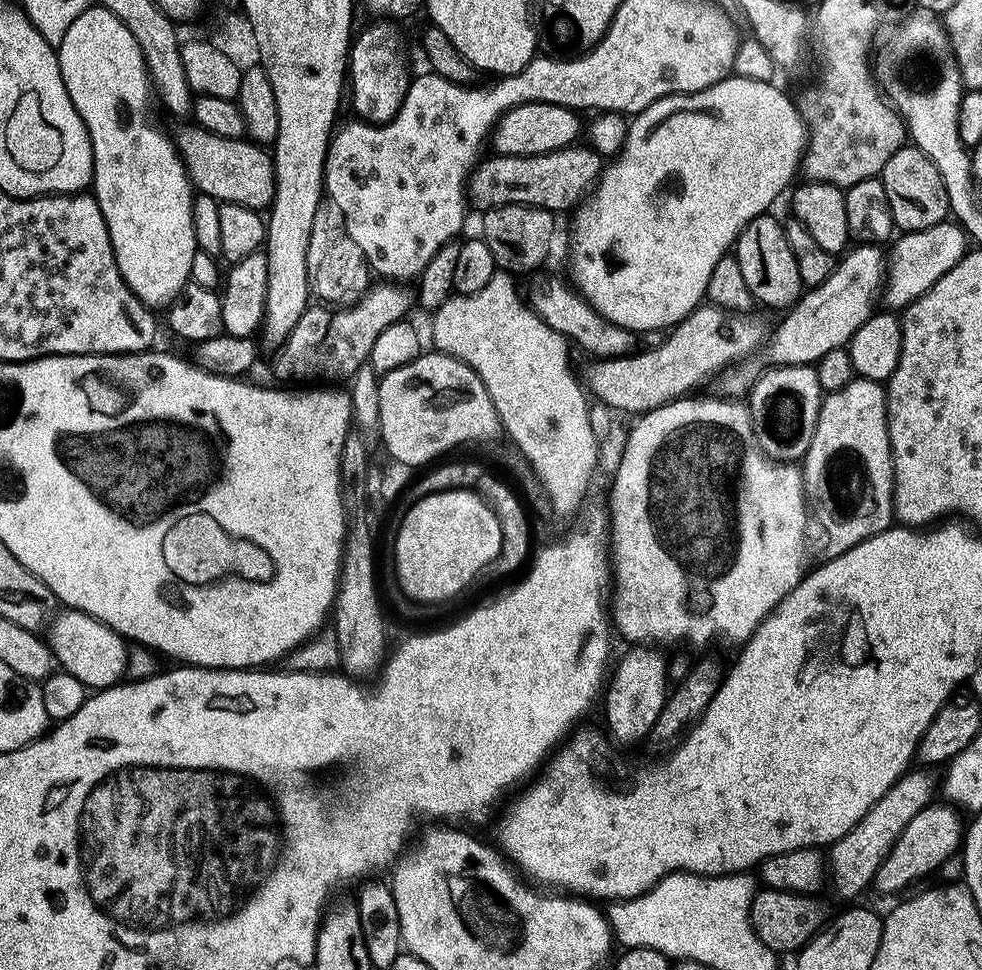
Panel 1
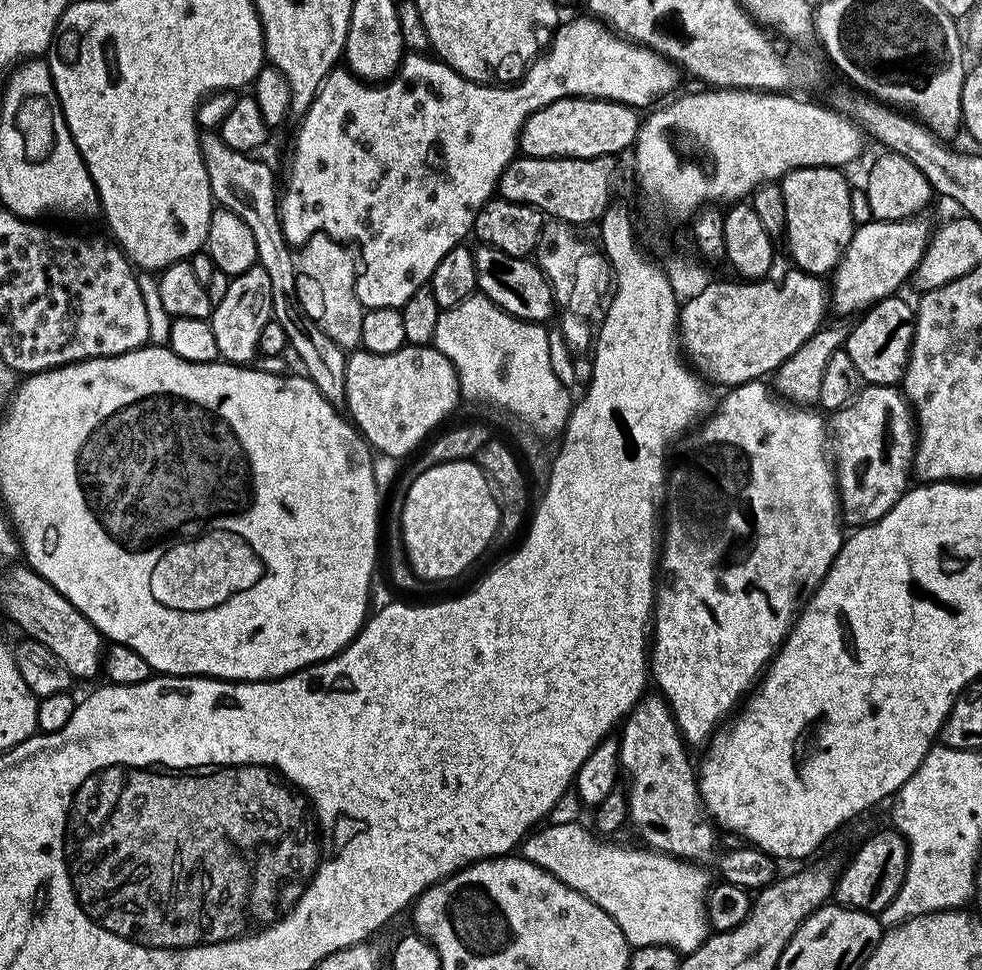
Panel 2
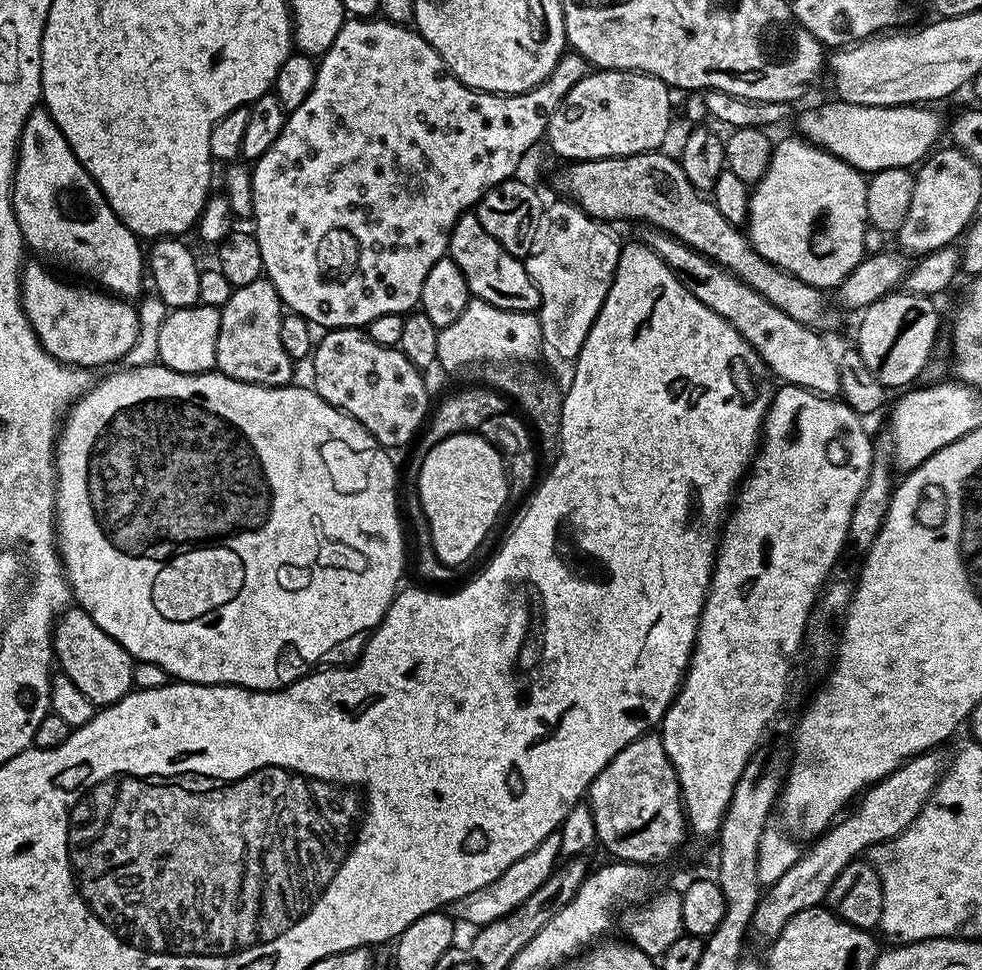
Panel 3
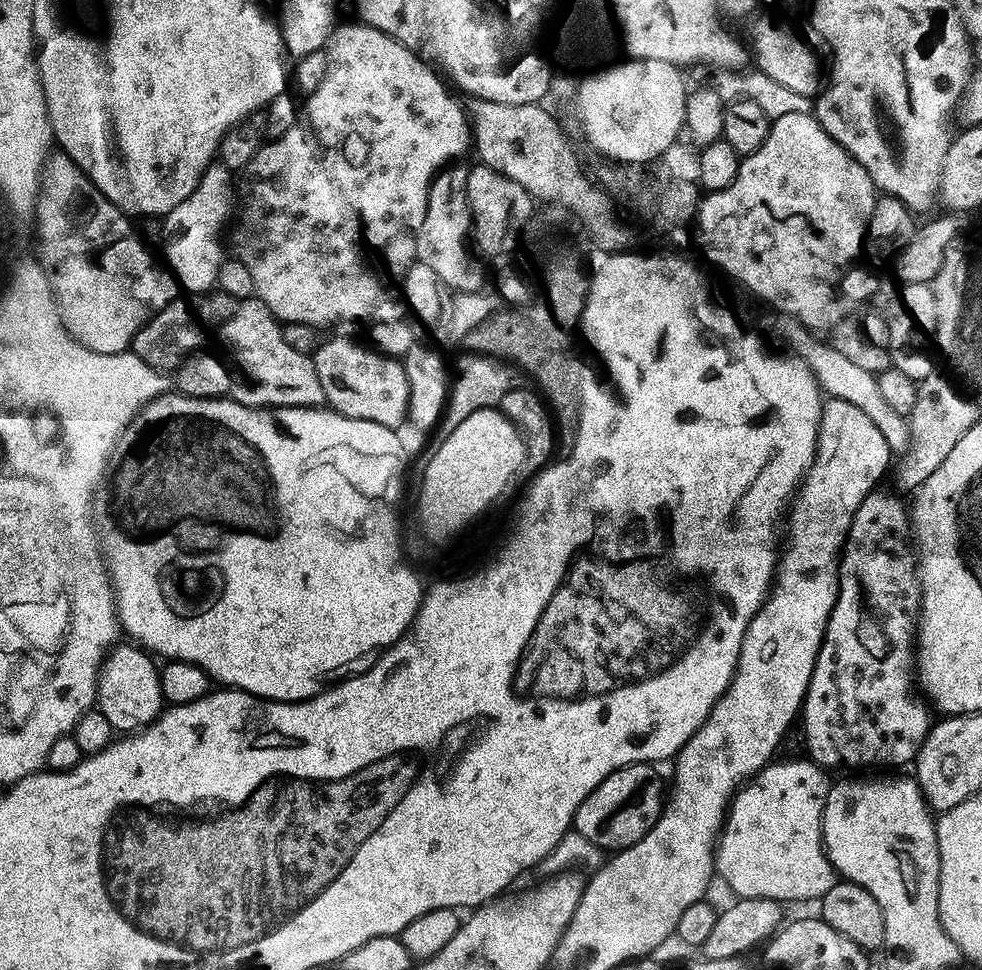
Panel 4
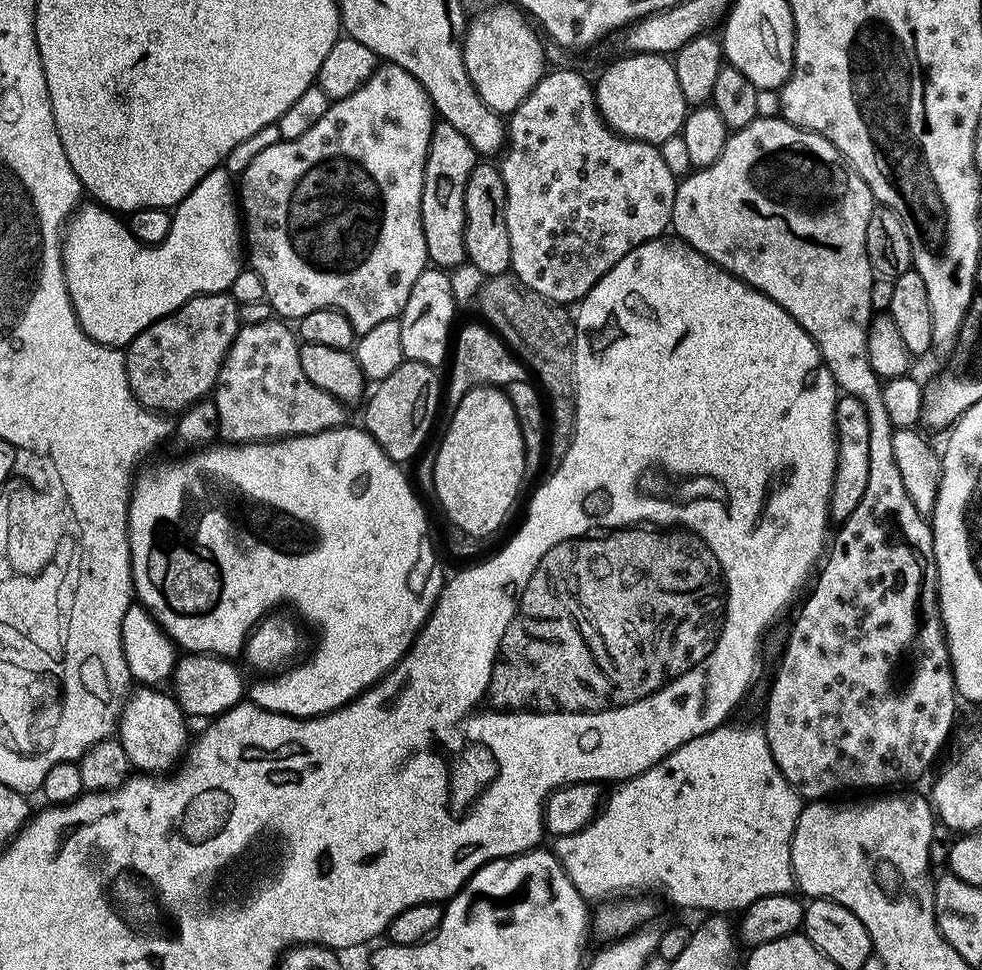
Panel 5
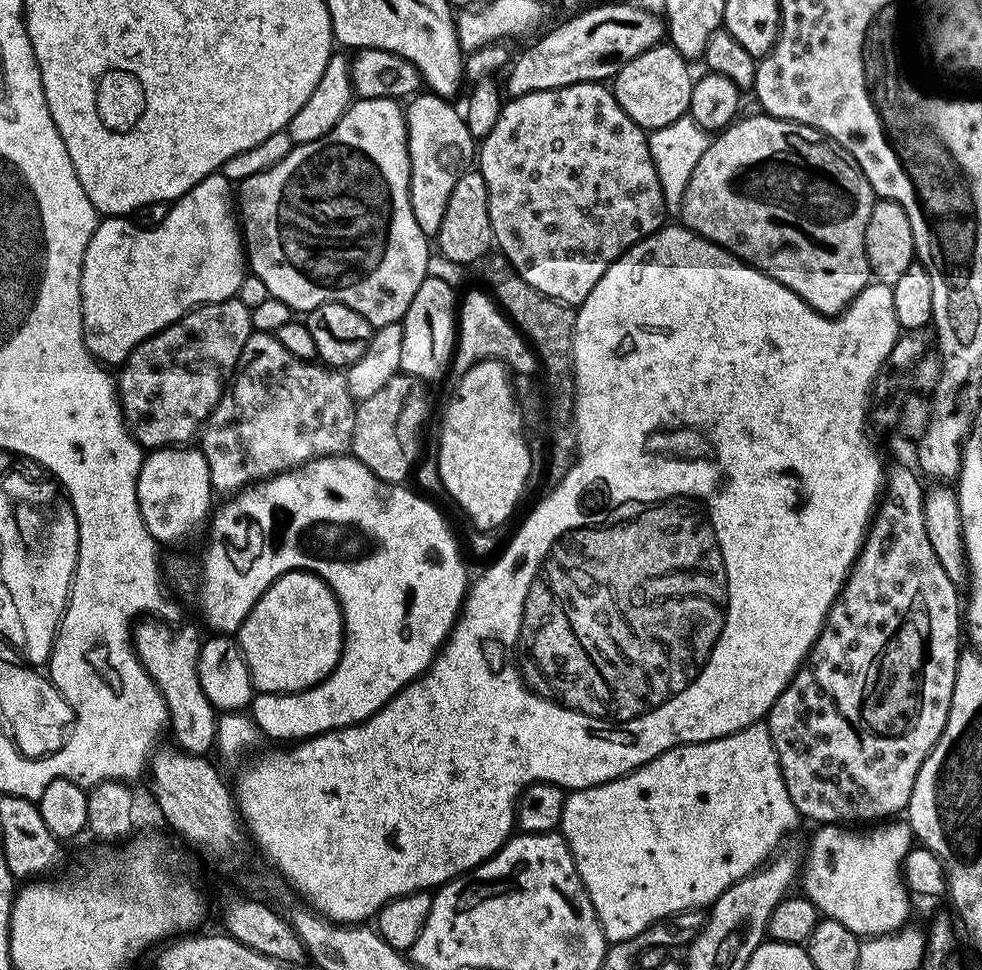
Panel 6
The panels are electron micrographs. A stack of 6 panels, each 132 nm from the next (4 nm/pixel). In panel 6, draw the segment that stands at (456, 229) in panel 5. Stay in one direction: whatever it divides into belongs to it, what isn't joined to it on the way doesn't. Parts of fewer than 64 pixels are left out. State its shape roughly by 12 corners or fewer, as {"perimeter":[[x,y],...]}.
{"perimeter":[[417,94],[404,108],[410,206],[442,226],[478,144],[461,109]]}

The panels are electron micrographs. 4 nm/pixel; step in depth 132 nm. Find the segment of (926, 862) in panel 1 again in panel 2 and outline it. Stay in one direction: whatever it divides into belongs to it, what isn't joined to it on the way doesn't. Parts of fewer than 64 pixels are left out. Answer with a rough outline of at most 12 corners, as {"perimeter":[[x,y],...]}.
{"perimeter":[[876,832],[839,873],[835,903],[879,914],[898,894],[908,842]]}

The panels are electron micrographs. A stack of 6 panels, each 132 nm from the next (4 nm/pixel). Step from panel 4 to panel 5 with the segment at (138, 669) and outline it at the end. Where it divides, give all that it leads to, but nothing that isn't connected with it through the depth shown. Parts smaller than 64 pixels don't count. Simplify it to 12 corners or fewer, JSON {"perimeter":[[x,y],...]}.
{"perimeter":[[137,687],[118,739],[140,774],[183,757],[189,721],[175,696]]}

